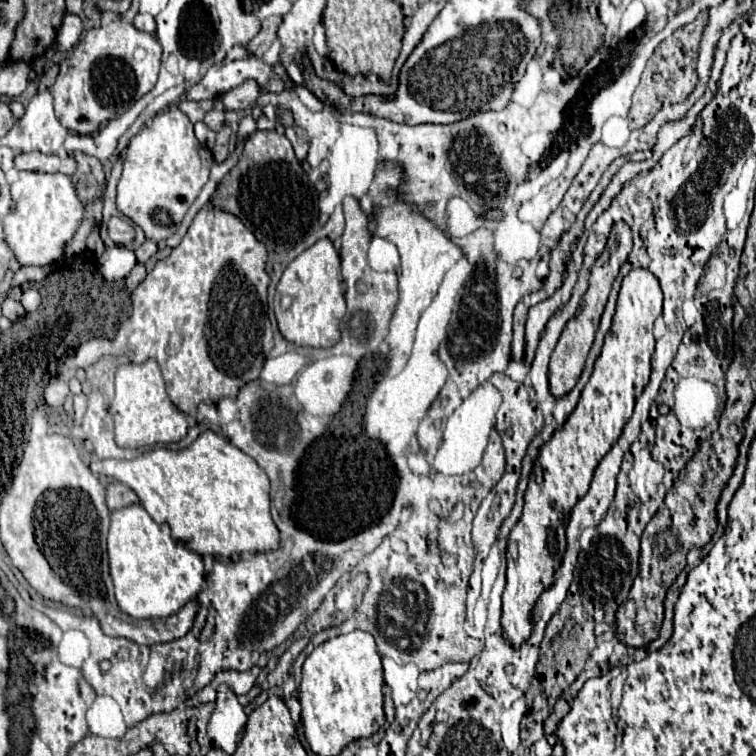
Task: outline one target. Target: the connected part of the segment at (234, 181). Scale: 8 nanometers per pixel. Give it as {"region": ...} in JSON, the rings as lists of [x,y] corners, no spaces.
{"region":[[[256,131],[250,135],[244,155],[240,157],[238,165],[222,179],[212,195],[212,203],[240,217],[242,223],[266,243],[268,251],[276,255],[282,253],[280,257],[302,243],[318,217],[314,207],[314,189],[302,165],[298,163],[290,141],[286,135],[276,131]]]}

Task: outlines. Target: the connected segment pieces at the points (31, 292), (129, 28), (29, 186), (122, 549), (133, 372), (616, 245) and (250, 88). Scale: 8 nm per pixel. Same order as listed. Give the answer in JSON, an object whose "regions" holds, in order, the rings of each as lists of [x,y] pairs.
{"regions":[[[[26,289],[24,293],[22,293],[22,299],[20,299],[20,303],[24,305],[24,309],[26,311],[34,311],[38,305],[40,305],[40,293],[38,293],[38,289]]],[[[116,17],[106,27],[86,31],[82,35],[82,39],[78,41],[78,45],[72,49],[72,55],[60,63],[60,73],[56,77],[56,83],[50,89],[50,93],[54,97],[54,111],[56,111],[58,121],[66,129],[70,129],[78,135],[98,133],[98,129],[104,121],[120,117],[140,97],[144,97],[148,91],[152,91],[152,87],[156,85],[156,79],[158,79],[160,57],[162,57],[162,45],[158,43],[158,39],[150,33],[136,29],[132,23],[128,23],[120,17]]],[[[20,171],[18,181],[12,183],[12,197],[16,201],[16,209],[14,209],[14,213],[10,213],[4,219],[4,233],[6,233],[8,245],[12,247],[16,259],[20,261],[20,265],[50,265],[50,263],[58,261],[64,255],[66,245],[72,241],[76,229],[80,227],[80,223],[84,219],[84,205],[76,197],[72,179],[62,173],[48,175],[48,173]]],[[[130,505],[112,511],[112,525],[108,533],[108,555],[118,607],[134,619],[170,617],[172,613],[176,613],[176,609],[180,609],[180,605],[186,605],[190,599],[196,599],[206,583],[206,569],[202,557],[190,551],[184,541],[172,539],[168,525],[158,525],[142,505]]],[[[148,359],[142,365],[120,365],[116,373],[116,395],[110,405],[110,413],[114,417],[114,433],[116,445],[124,449],[140,449],[152,445],[178,443],[186,437],[188,417],[174,409],[166,385],[160,373],[160,367],[154,359]]],[[[616,223],[612,227],[612,233],[608,237],[604,253],[598,257],[598,261],[592,267],[590,287],[588,287],[586,295],[580,301],[580,311],[576,313],[574,319],[570,319],[566,323],[566,327],[564,327],[560,339],[558,339],[558,345],[554,349],[554,353],[552,353],[552,357],[550,357],[548,379],[550,379],[550,393],[554,397],[564,397],[566,393],[570,393],[574,389],[576,381],[580,379],[580,375],[584,371],[584,363],[586,363],[588,351],[590,351],[590,347],[594,343],[594,337],[596,337],[596,331],[598,331],[598,325],[600,325],[600,317],[604,313],[604,307],[606,307],[606,301],[608,301],[608,295],[610,295],[610,289],[612,289],[612,283],[614,283],[620,267],[628,259],[630,249],[632,249],[630,227],[626,223]]],[[[248,79],[242,85],[238,85],[236,89],[230,89],[228,93],[224,93],[220,97],[220,101],[226,109],[238,111],[238,109],[250,109],[256,103],[258,95],[260,95],[260,87],[256,85],[256,81]]]]}

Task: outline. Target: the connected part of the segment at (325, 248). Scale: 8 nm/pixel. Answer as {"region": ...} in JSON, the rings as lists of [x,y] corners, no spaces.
{"region":[[[330,239],[316,241],[310,249],[300,253],[284,271],[276,301],[282,295],[292,295],[294,303],[288,311],[276,311],[276,321],[282,337],[298,347],[322,347],[328,349],[340,341],[340,319],[346,313],[346,301],[342,291],[342,273],[340,273],[340,255],[332,247]]]}

